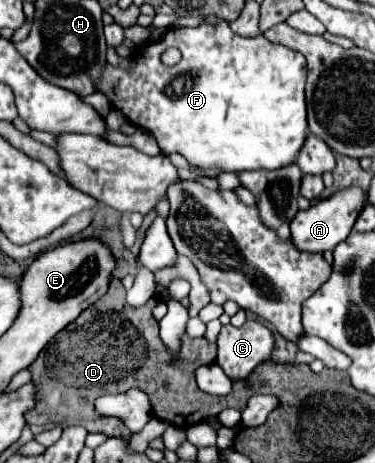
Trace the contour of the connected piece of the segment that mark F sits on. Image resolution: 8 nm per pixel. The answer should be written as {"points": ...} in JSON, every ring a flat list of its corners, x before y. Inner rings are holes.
{"points":[[217,21,217,23,205,23,199,27,185,27,185,29,167,29,167,33,163,35,161,41,149,43,143,51,135,51,135,61,137,65,131,69,117,69,107,65,107,69,103,71,103,81,99,81,99,91,105,93,109,97,109,101,113,103,115,109,119,109,133,125,153,133,153,137,157,139,159,147,163,153,181,153,189,163,205,167,205,169,217,169,223,173,239,173,239,171,257,171,257,169,265,169,265,171,275,171,287,165,293,165,305,139,307,139,307,107,305,107,305,79,307,79,307,61,301,53,287,49,283,45,271,43,267,41,263,35,255,35,255,37,241,37,237,33,231,31,227,21],[167,47,177,47,181,51,181,61,175,67,165,67,161,65,159,57]]}

